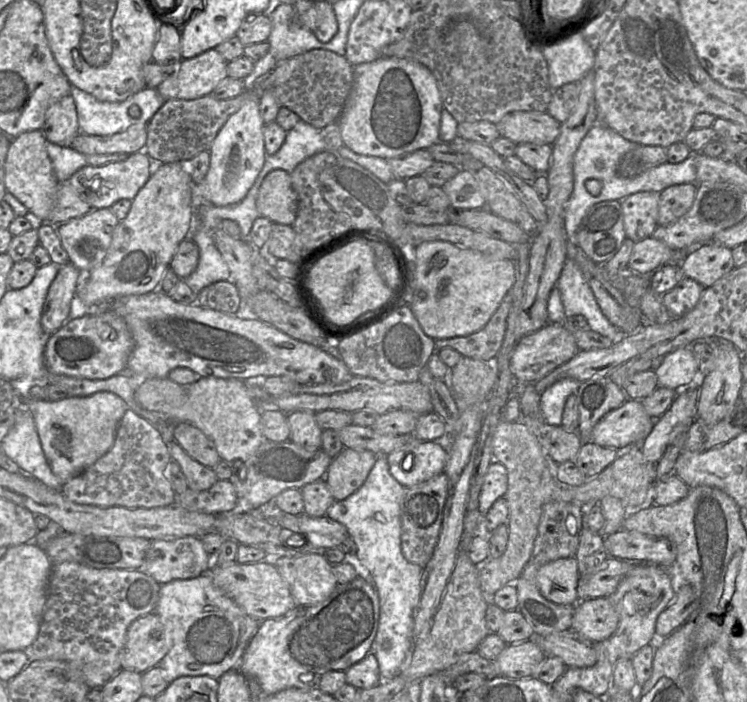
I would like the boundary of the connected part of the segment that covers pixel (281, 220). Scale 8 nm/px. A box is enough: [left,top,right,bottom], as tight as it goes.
[256,169,298,225]

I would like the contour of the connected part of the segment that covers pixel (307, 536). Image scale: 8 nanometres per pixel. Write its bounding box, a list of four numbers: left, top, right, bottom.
[296,513,348,550]

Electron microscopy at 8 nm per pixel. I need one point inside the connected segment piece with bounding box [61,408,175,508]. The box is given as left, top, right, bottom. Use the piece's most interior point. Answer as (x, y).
(132, 474)

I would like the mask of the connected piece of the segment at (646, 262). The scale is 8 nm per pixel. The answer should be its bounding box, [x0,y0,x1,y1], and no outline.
[628,236,681,274]

